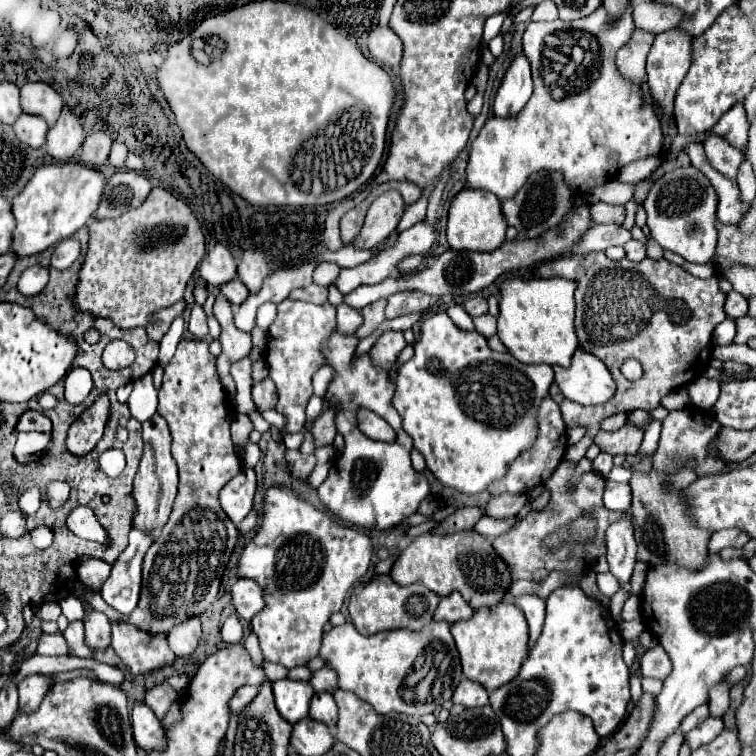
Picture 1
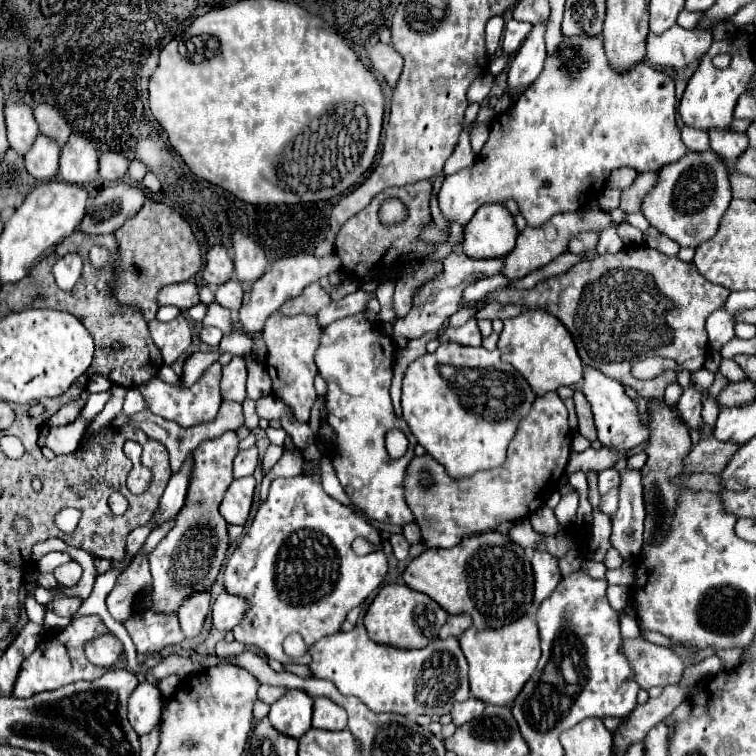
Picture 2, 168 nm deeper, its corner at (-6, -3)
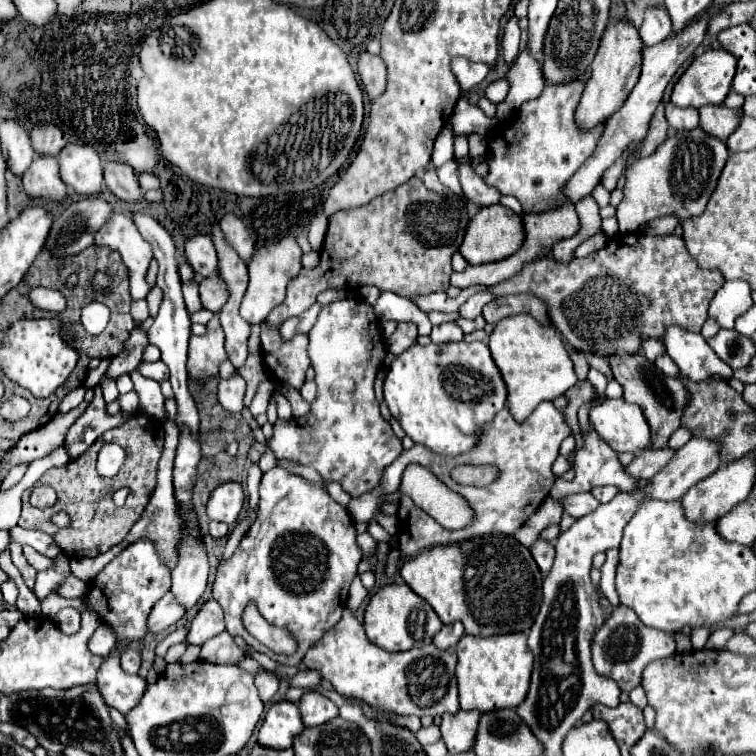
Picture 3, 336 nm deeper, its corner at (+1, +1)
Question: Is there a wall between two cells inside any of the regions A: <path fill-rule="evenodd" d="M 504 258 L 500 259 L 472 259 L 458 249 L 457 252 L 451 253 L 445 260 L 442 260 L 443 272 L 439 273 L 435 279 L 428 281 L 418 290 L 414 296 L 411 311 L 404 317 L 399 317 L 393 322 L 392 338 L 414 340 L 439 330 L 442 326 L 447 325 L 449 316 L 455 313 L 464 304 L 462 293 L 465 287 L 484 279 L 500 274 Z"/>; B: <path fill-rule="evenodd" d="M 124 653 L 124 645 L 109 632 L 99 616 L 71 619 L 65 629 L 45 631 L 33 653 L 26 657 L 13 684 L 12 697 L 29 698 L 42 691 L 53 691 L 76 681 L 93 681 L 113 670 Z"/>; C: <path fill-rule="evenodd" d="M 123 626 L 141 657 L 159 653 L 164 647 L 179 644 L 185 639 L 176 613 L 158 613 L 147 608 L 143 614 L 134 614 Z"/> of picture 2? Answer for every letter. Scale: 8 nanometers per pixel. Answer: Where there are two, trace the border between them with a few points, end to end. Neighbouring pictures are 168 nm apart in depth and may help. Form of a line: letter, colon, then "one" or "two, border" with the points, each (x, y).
A: one
B: two, border (110, 632), (102, 633), (90, 639), (84, 646), (84, 654), (97, 665), (114, 666)
C: one

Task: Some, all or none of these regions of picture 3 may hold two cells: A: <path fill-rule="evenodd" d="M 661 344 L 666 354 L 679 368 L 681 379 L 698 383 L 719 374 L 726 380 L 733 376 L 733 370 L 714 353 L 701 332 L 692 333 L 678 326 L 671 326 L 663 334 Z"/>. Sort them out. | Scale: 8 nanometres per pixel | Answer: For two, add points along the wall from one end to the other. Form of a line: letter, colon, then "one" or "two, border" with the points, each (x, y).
A: one

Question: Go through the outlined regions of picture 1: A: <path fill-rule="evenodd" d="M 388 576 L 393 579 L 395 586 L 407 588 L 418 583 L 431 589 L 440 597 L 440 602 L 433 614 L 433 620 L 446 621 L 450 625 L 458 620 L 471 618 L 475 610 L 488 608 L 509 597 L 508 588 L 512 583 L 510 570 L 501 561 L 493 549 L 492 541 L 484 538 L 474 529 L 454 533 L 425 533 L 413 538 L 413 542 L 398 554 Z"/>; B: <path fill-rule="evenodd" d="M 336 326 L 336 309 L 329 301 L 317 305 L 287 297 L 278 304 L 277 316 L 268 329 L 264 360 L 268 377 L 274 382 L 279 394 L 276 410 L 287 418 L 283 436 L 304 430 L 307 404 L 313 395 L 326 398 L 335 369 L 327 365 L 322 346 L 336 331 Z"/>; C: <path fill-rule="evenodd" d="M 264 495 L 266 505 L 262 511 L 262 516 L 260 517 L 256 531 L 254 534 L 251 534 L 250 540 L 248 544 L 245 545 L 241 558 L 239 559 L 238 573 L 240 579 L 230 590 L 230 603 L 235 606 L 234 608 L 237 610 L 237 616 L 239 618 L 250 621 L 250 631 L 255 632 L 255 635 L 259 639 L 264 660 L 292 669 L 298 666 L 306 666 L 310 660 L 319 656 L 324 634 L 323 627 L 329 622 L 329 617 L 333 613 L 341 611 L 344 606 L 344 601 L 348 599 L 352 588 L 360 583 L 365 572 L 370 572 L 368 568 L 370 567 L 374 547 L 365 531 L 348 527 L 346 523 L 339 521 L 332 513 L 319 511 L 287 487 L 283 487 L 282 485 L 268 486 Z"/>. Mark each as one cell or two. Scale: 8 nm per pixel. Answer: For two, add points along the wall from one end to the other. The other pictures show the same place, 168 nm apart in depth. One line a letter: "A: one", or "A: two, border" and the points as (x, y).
A: two, border (440, 597), (447, 595), (452, 590), (456, 590), (472, 607), (473, 611)
B: two, border (326, 364), (312, 376), (311, 383), (314, 394)
C: two, border (240, 577), (254, 579), (265, 592), (264, 607), (249, 620)

